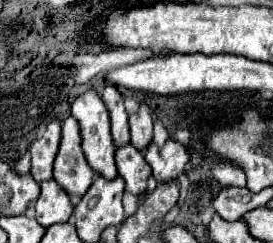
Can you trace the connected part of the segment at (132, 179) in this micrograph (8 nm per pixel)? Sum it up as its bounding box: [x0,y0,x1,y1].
[116,143,152,195]

